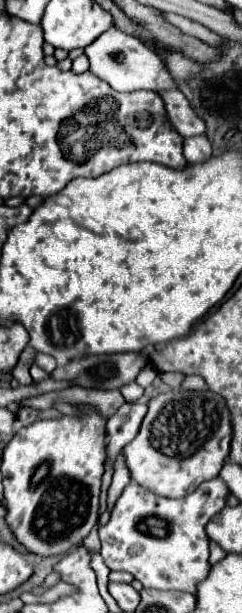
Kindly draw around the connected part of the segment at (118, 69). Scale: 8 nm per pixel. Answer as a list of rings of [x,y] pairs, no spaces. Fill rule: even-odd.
[[[120,29],[102,33],[94,43],[90,43],[84,49],[86,57],[90,59],[90,71],[110,83],[116,91],[136,91],[136,89],[150,89],[150,91],[162,91],[176,87],[174,79],[170,77],[162,57],[142,43],[138,37],[132,37]]]

